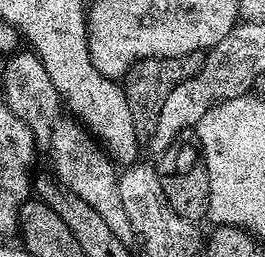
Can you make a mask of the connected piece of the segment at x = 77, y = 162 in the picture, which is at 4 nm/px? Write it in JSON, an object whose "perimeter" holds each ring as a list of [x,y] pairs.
{"perimeter":[[[72,118],[58,120],[49,136],[47,147],[49,156],[53,159],[52,175],[57,177],[60,184],[67,186],[67,190],[83,198],[87,206],[99,210],[99,218],[107,222],[113,233],[121,240],[128,241],[134,235],[134,231],[127,218],[127,212],[123,210],[123,202],[119,198],[117,185],[119,168],[109,159],[105,149],[93,139],[92,134],[84,126]]]}

